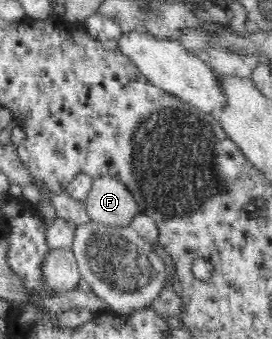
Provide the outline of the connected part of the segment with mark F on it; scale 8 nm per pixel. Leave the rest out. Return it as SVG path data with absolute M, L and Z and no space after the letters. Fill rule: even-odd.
M117 177L93 179L84 204L91 221L110 225L116 230L130 228L133 218L140 214L134 196Z

